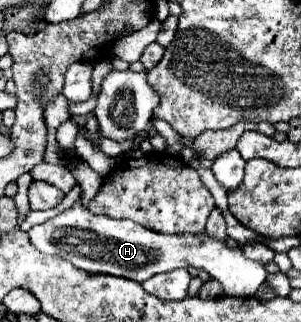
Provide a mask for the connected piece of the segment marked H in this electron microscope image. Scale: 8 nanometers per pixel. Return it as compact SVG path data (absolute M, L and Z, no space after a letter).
M82 197L76 199L76 203L66 209L64 213L56 215L54 219L48 219L44 225L34 225L28 231L30 243L48 255L56 255L62 259L68 259L74 267L90 271L90 273L106 273L106 275L114 275L114 277L124 277L124 279L132 279L132 281L146 281L156 273L166 273L178 267L196 267L196 269L206 269L216 281L220 281L224 295L230 297L252 297L256 293L256 289L266 281L268 271L266 271L266 263L262 261L252 261L248 259L240 247L230 249L224 241L212 237L210 233L202 231L202 233L182 233L182 235L168 235L168 233L158 233L158 231L150 231L134 221L118 221L118 219L110 219L106 215L94 215L88 209L84 209L82 205Z

